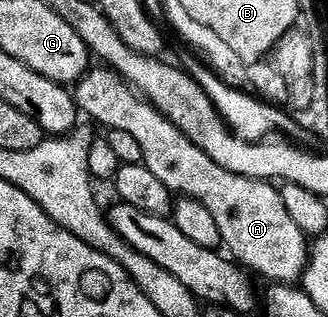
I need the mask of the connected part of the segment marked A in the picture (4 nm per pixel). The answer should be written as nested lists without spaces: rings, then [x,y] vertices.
[[[105,65],[91,66],[78,80],[72,94],[83,116],[91,115],[96,122],[103,123],[103,128],[132,133],[140,144],[141,163],[158,180],[164,181],[171,193],[192,197],[208,208],[220,229],[222,247],[247,272],[263,275],[270,283],[294,285],[301,280],[307,265],[308,236],[292,221],[288,209],[284,209],[282,192],[273,182],[240,177],[240,173],[220,169],[204,149],[192,145],[168,117],[161,115],[121,75]]]

